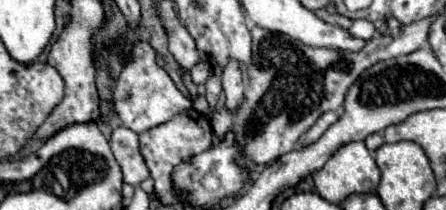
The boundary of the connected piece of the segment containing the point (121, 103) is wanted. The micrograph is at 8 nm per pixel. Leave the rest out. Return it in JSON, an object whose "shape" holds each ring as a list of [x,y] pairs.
{"shape":[[[136,41],[132,45],[132,59],[124,65],[116,81],[112,99],[114,99],[114,109],[122,125],[126,125],[128,129],[136,133],[144,133],[156,125],[162,125],[168,119],[172,119],[176,113],[192,107],[192,101],[178,91],[178,87],[168,77],[168,73],[156,63],[154,49],[146,41]]]}

